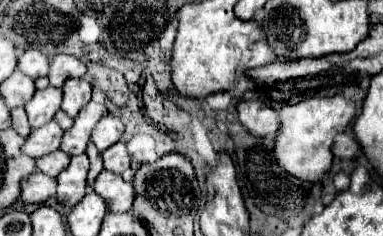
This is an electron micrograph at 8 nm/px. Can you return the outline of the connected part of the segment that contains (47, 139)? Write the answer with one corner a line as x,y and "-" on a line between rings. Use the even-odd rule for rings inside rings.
51,120
45,126
31,130
31,134
21,150
25,154
29,154
31,158
41,158
49,152
55,152
61,146
61,138
63,138
63,128
55,120

